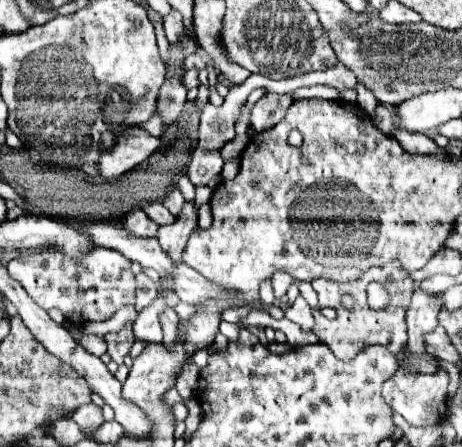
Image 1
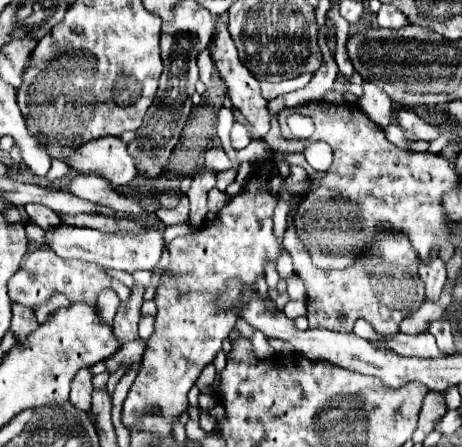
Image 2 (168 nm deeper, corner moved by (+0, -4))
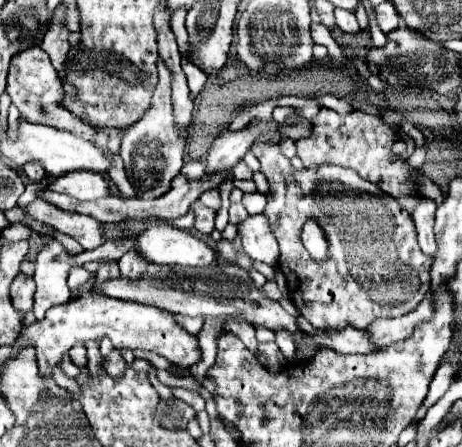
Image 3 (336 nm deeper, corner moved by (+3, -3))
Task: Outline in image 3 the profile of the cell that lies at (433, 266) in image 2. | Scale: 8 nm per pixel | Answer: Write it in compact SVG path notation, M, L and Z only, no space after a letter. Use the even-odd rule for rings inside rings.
M431 201L421 203L421 207L417 207L417 211L413 211L419 247L429 257L435 257L435 253L437 253L437 241L435 241L435 233L433 233L433 215L435 215L435 205Z

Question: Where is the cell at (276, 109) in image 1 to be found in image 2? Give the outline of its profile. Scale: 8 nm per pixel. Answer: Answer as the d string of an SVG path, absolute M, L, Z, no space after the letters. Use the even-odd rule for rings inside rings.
M326 20L326 26L320 28L320 50L324 52L324 64L316 70L316 74L310 80L310 84L306 88L302 88L302 90L296 90L296 92L290 92L290 94L282 94L282 96L270 100L268 102L270 114L278 114L284 108L296 108L298 104L304 104L304 102L322 100L322 96L332 90L332 84L334 84L336 76L338 76L338 66L334 62L334 54L330 52L328 44L326 44L326 38L328 38L330 30L334 32L334 22Z

